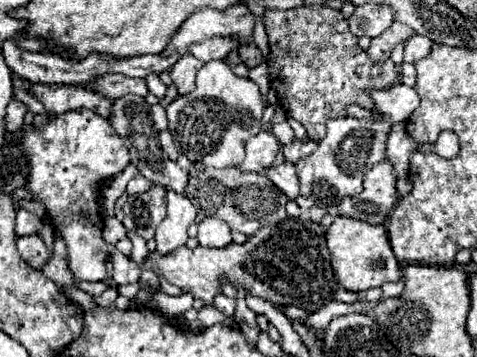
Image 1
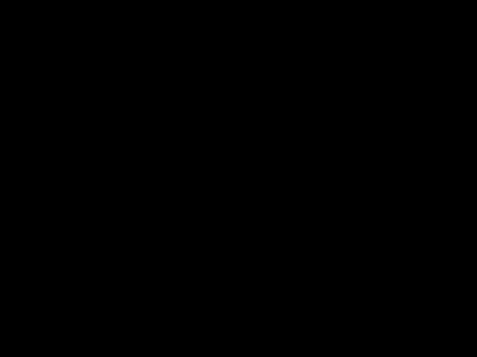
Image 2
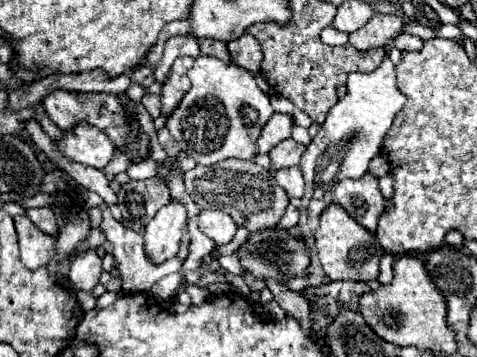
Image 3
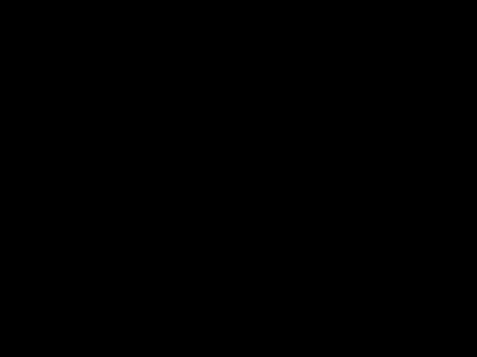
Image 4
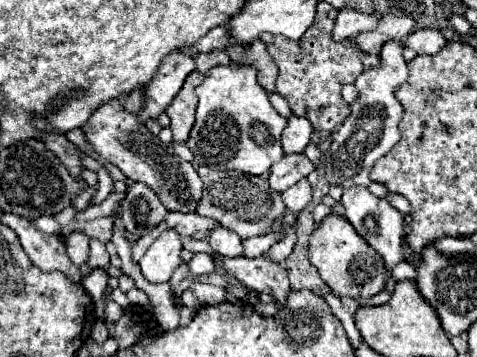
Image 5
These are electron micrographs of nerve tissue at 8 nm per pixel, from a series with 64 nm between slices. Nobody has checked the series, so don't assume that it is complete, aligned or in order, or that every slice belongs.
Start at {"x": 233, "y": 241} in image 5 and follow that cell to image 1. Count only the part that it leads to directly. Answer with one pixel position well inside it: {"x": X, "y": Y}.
{"x": 212, "y": 233}

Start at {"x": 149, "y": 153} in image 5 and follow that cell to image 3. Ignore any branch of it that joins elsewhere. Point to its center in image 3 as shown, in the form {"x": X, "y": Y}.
{"x": 105, "y": 111}

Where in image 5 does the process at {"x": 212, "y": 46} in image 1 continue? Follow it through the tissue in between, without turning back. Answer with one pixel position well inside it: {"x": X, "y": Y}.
{"x": 168, "y": 81}

